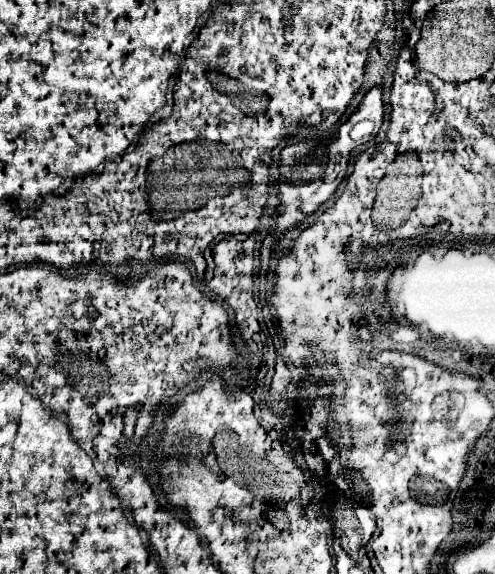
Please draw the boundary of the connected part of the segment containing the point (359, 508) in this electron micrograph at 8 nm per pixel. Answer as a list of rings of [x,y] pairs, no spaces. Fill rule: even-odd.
[[[354,503],[354,511],[356,511],[358,521],[360,521],[360,527],[362,527],[362,545],[364,545],[364,543],[368,543],[368,539],[372,537],[376,523],[374,523],[374,517],[372,517],[372,513],[368,511],[366,505]]]

